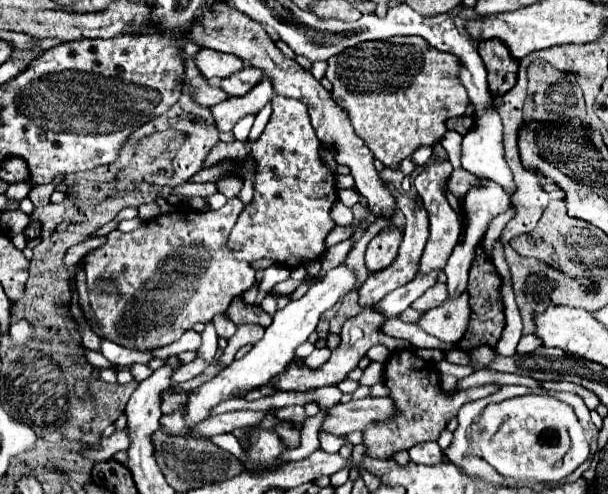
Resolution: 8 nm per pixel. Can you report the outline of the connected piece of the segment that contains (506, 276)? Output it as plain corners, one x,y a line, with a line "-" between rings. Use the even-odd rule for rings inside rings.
496,243
492,263
494,263
494,267
496,267
496,271
498,271
500,279
502,279
500,295
502,295
502,301
504,301
506,319
505,328
495,349
502,356
512,356
516,353
516,347
523,335
523,323
518,306
516,306
514,291
512,291
512,273
508,269
506,261
504,261
500,243

